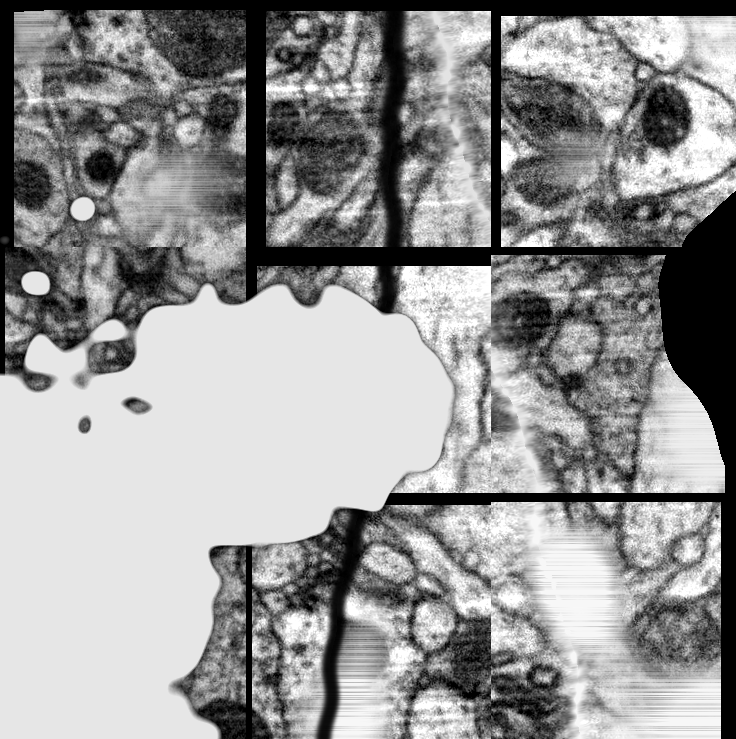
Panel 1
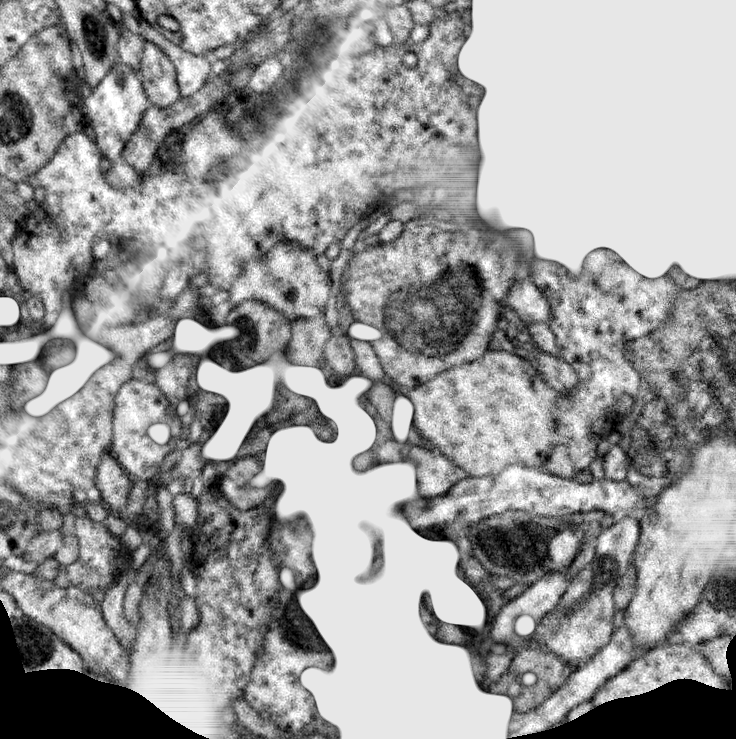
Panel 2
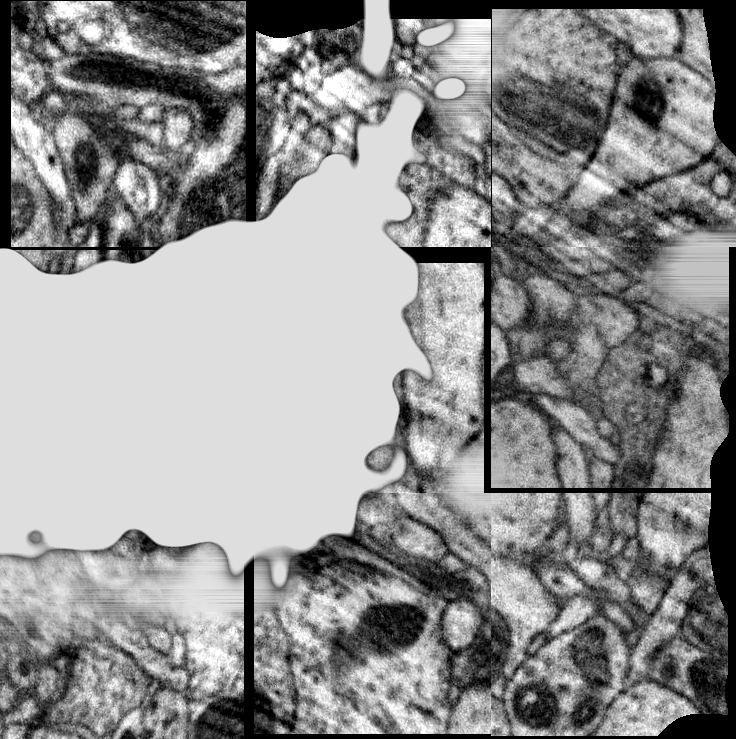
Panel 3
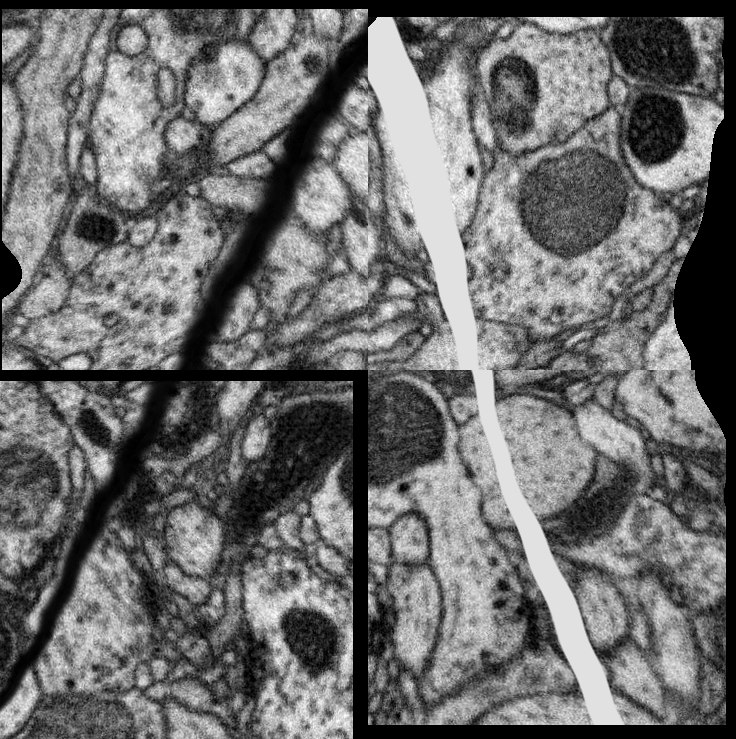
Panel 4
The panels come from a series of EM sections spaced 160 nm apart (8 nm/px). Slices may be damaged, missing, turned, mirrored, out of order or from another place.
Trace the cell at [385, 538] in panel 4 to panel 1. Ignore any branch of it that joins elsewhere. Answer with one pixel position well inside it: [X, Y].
[380, 559]

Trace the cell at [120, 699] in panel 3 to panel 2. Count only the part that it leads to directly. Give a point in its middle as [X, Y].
[101, 557]

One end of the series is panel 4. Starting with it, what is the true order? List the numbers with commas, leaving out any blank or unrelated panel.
4, 1, 3, 2

